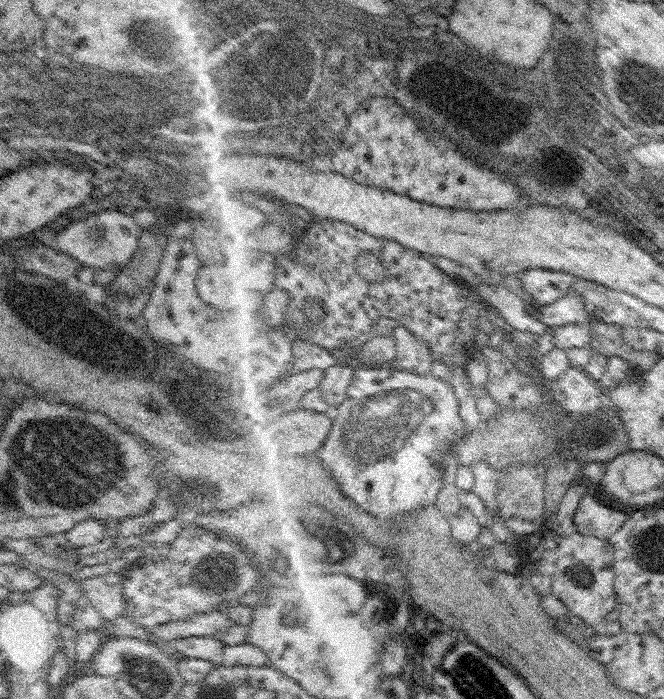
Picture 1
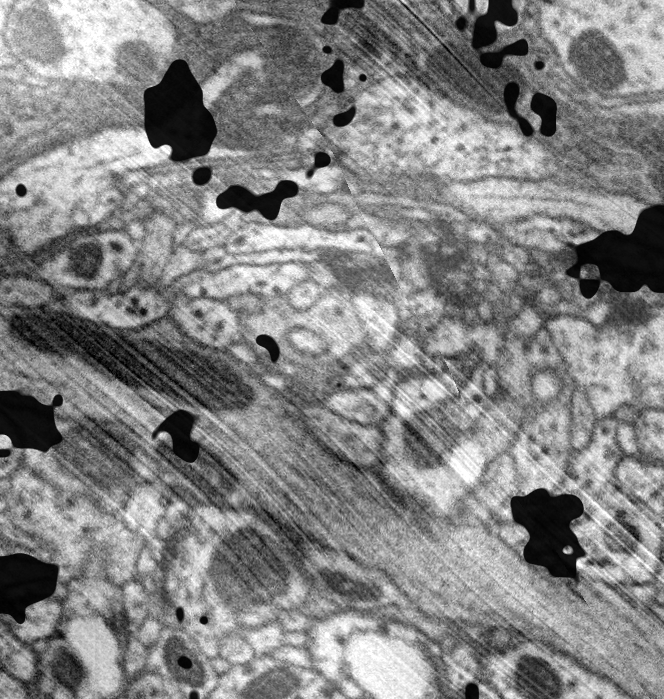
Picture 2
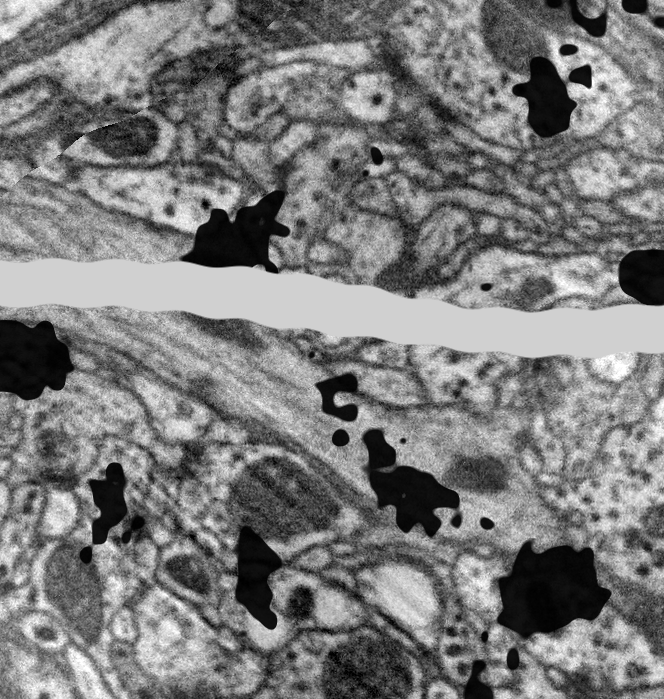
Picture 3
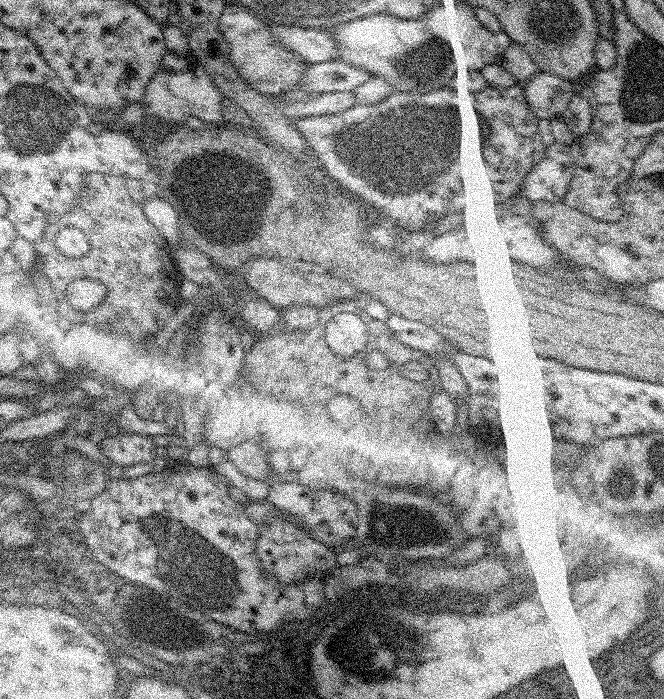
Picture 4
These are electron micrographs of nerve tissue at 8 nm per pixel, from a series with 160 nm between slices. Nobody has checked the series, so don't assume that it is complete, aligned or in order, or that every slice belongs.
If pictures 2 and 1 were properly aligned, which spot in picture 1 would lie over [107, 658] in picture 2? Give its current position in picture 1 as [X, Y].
[37, 653]

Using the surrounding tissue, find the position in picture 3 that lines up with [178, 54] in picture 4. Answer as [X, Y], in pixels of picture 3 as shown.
[481, 610]

